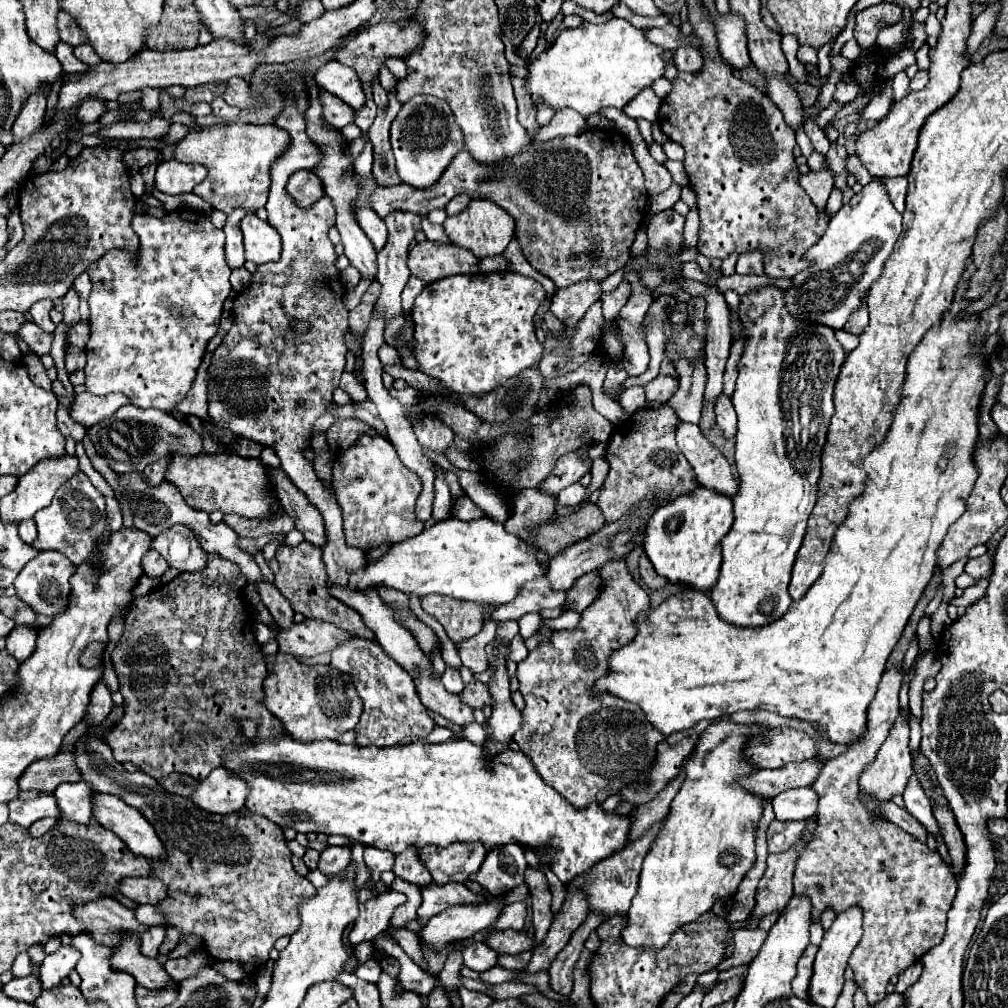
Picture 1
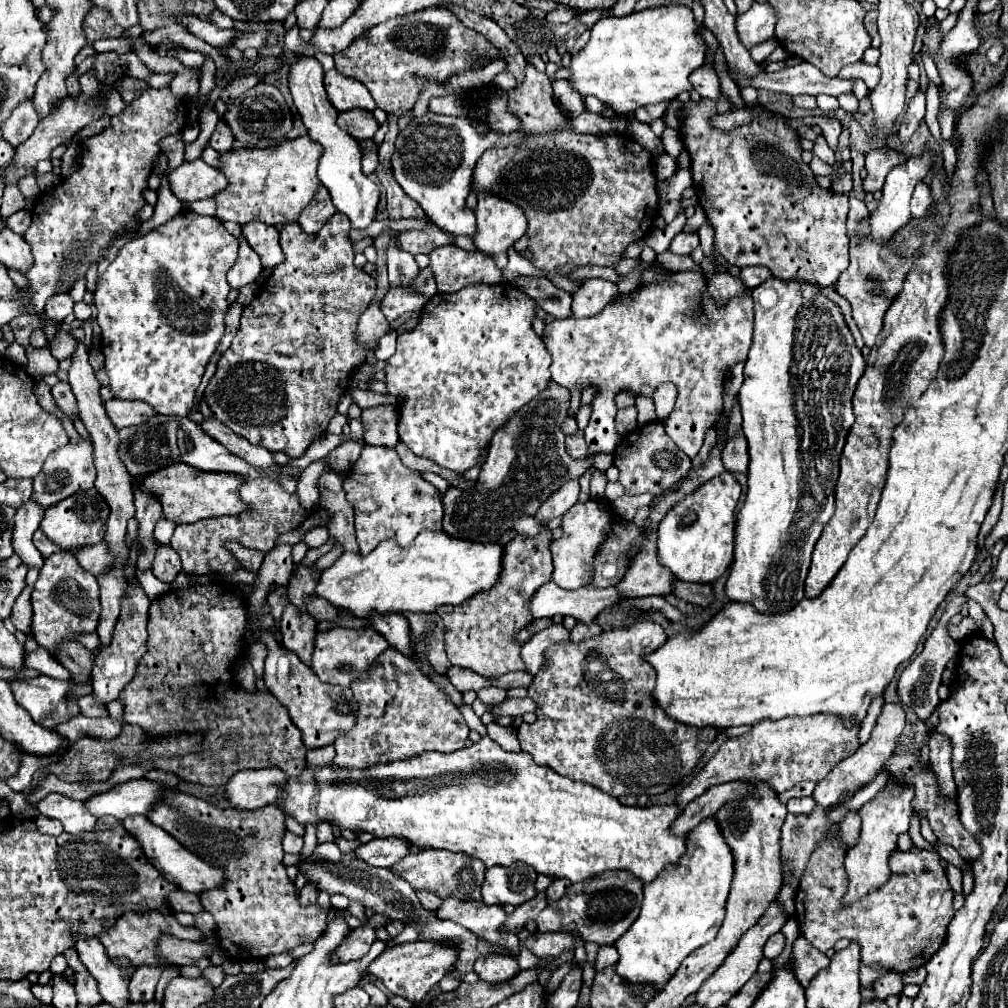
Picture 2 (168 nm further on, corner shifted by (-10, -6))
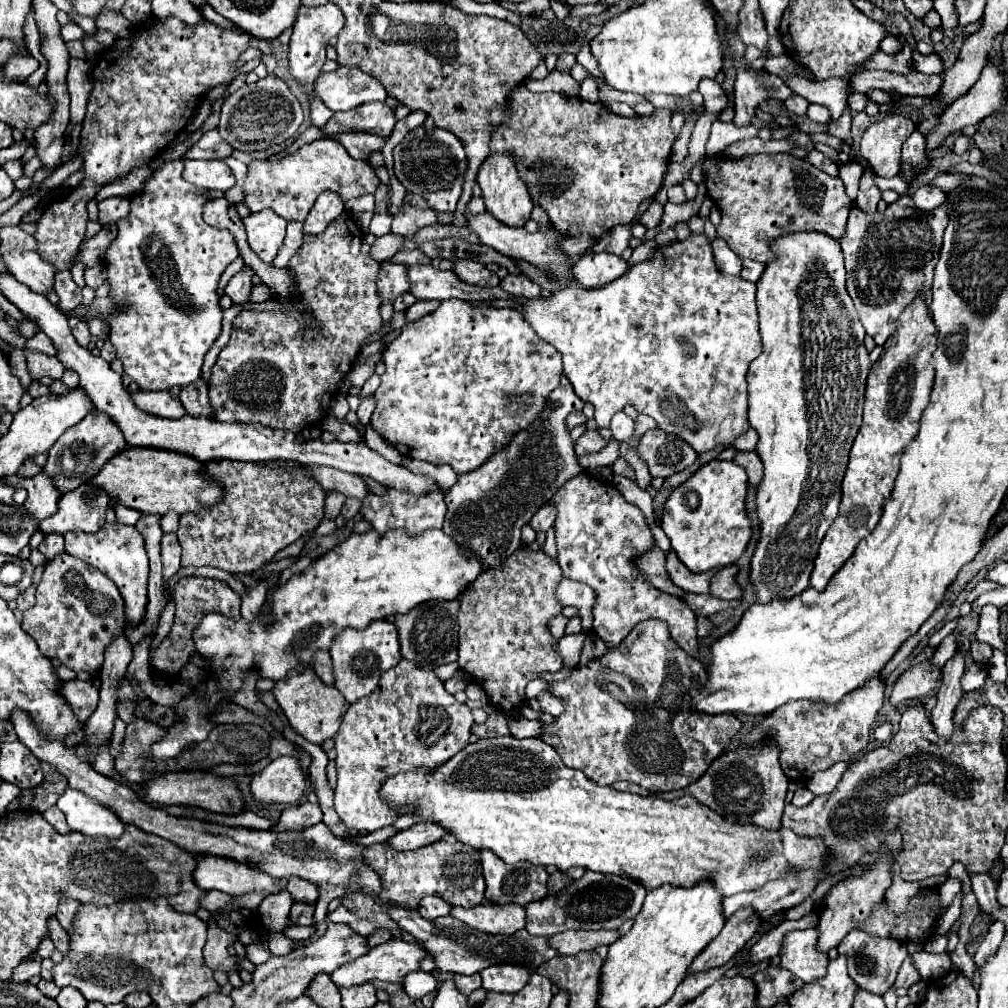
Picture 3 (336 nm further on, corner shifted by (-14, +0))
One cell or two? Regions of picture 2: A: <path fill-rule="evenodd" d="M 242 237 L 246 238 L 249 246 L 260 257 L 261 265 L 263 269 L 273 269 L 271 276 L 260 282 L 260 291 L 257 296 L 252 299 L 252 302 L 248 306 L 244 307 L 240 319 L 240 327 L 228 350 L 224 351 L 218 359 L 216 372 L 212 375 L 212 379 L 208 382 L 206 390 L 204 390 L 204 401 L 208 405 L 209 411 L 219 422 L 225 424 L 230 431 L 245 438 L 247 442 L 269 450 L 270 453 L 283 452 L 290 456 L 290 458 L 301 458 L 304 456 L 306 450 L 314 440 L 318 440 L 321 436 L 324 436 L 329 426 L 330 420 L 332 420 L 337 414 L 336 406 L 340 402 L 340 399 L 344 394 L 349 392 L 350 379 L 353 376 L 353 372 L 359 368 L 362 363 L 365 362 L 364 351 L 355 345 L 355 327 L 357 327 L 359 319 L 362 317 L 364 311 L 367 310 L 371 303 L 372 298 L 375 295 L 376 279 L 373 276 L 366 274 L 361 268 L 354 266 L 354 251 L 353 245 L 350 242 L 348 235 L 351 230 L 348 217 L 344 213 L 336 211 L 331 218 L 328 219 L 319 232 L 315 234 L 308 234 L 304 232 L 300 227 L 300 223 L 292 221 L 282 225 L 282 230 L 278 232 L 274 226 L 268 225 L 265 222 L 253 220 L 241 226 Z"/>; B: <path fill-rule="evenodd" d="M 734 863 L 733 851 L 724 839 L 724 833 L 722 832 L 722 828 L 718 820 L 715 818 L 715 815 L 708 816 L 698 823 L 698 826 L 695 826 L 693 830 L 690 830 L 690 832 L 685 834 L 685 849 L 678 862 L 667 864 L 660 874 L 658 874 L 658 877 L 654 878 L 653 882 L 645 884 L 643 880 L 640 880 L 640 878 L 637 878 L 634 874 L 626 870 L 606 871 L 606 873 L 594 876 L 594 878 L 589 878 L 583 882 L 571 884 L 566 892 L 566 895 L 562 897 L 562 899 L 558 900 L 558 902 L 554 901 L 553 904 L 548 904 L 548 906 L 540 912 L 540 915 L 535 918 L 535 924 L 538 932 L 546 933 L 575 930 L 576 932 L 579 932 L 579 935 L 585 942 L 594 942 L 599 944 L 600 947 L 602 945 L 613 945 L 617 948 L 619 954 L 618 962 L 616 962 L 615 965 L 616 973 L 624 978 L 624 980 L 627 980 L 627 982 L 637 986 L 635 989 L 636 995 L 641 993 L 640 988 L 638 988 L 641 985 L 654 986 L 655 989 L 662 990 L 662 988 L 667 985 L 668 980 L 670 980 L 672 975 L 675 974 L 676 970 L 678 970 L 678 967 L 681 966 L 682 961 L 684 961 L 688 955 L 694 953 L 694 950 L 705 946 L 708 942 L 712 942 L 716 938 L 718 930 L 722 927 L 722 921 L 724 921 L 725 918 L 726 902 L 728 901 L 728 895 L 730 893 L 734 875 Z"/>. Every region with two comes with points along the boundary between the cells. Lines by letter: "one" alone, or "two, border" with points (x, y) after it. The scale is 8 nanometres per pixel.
A: two, border (279, 232), (278, 241), (284, 258), (280, 264), (272, 268)
B: two, border (645, 884), (642, 887), (639, 913), (626, 931), (612, 944)

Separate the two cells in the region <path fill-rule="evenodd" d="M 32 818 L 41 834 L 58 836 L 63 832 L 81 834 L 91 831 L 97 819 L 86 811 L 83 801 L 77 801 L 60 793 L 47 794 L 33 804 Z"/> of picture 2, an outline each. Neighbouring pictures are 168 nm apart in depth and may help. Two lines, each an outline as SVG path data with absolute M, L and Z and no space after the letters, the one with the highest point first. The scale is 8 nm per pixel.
M60 793L47 794L43 800L33 804L32 818L46 817L59 820L68 834L91 831L97 819L86 811L83 801L77 801Z
M39 817L35 819L35 824L41 834L58 836L64 832L64 828L59 820Z

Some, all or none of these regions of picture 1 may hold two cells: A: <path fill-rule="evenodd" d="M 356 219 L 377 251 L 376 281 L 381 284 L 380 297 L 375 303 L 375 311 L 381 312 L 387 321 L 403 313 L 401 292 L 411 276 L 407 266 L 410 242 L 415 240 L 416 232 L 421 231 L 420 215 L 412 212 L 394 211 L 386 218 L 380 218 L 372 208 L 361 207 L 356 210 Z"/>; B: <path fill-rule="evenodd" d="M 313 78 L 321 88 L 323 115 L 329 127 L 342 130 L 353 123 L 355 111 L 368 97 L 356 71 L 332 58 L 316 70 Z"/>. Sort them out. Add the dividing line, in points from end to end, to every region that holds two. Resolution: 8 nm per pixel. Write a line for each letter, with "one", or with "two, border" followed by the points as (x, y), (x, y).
A: two, border (384, 219), (383, 221), (387, 228), (387, 239), (379, 252)
B: two, border (321, 90), (324, 89), (336, 95), (354, 111)

